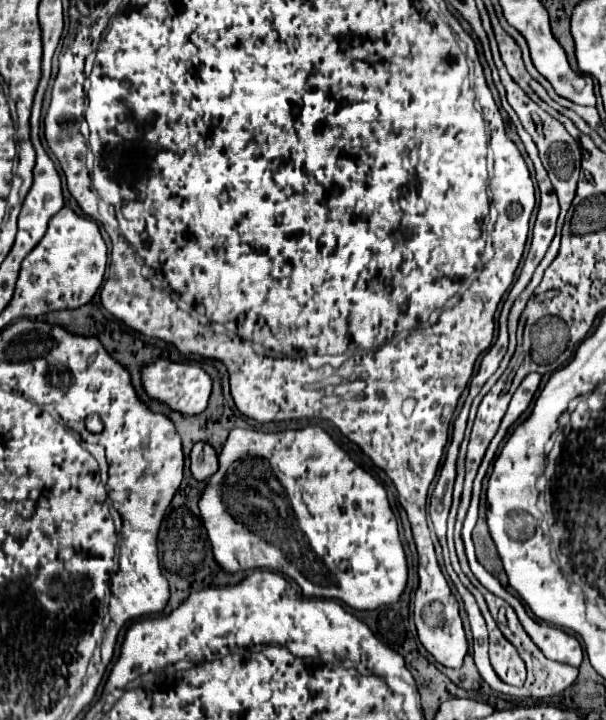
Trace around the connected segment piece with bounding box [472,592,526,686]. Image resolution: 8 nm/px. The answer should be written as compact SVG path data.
M472 592L480 610L482 610L482 616L486 620L486 626L488 626L488 642L490 642L490 664L494 668L494 672L498 674L498 678L510 686L524 686L524 680L526 680L526 666L524 662L518 658L518 652L514 650L514 646L510 646L510 642L506 642L506 638L502 636L502 632L498 630L496 622L492 620L488 608L486 608L486 602L482 598L482 594L478 592Z

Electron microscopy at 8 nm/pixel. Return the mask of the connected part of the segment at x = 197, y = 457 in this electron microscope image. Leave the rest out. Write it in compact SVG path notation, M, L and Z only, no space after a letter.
M196 444L190 454L192 474L198 482L206 482L218 470L218 456L210 444Z

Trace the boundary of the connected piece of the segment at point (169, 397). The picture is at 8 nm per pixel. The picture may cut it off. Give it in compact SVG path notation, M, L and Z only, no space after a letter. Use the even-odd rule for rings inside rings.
M154 358L154 360L142 364L140 374L142 374L144 392L152 400L164 402L166 406L180 412L182 416L196 416L206 410L208 400L210 400L210 392L212 392L212 378L206 374L206 370L201 365L172 362L168 358Z

